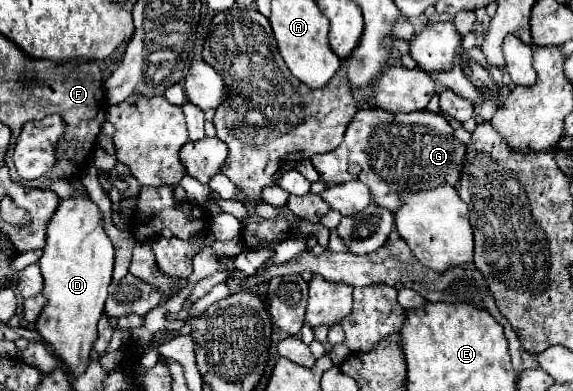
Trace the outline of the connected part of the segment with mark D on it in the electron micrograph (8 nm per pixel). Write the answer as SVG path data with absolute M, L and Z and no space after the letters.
M72 180L70 186L76 190L74 196L62 198L56 214L48 222L46 230L46 246L42 248L42 256L38 260L42 276L44 276L44 298L46 306L36 320L36 330L42 338L52 346L54 356L68 366L74 374L82 374L88 366L88 358L92 352L92 344L96 340L96 324L104 312L104 302L108 296L108 286L112 280L112 264L114 264L114 246L102 228L100 208L90 200L82 180Z

